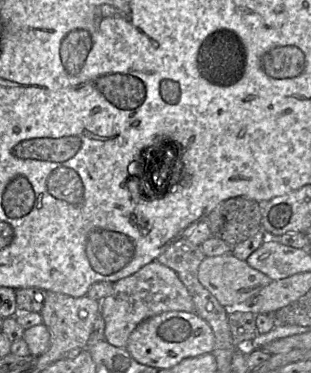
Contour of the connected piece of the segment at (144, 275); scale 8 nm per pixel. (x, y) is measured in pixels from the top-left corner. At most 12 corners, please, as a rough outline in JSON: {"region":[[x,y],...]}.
{"region":[[155,260],[100,301],[104,339],[126,348],[138,324],[194,312],[177,273]]}

